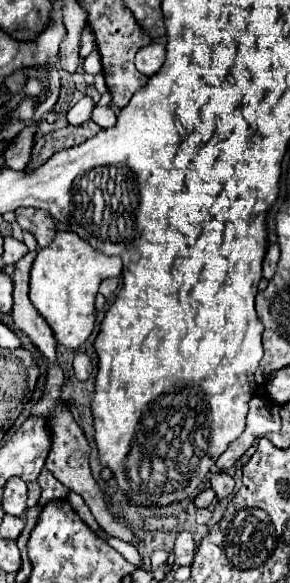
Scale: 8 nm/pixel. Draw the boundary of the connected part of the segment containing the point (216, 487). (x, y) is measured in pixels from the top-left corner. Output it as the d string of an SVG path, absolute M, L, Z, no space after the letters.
M225 472L213 474L209 482L211 482L211 488L213 488L213 492L217 494L219 500L221 500L221 498L227 498L227 496L233 492L233 488L235 488L233 478L231 478L229 474L225 474Z

